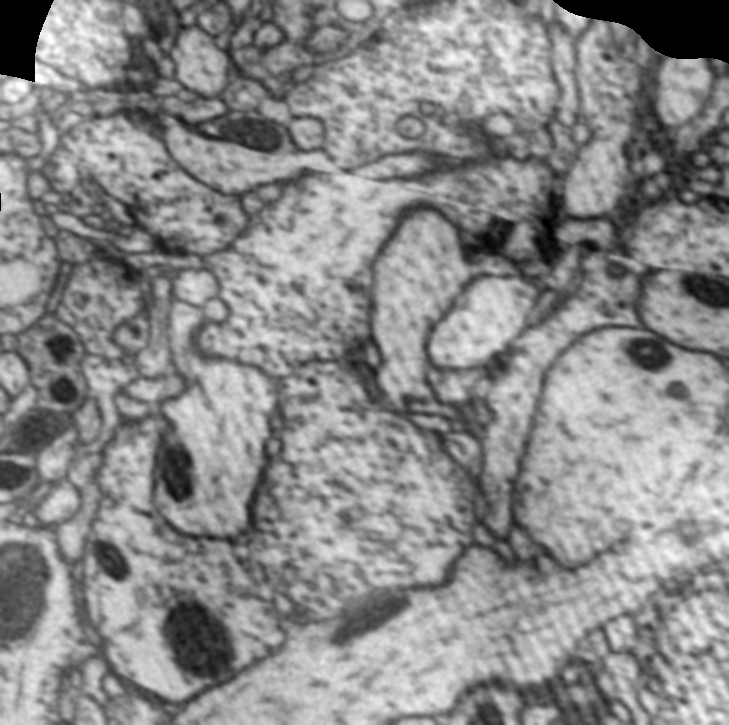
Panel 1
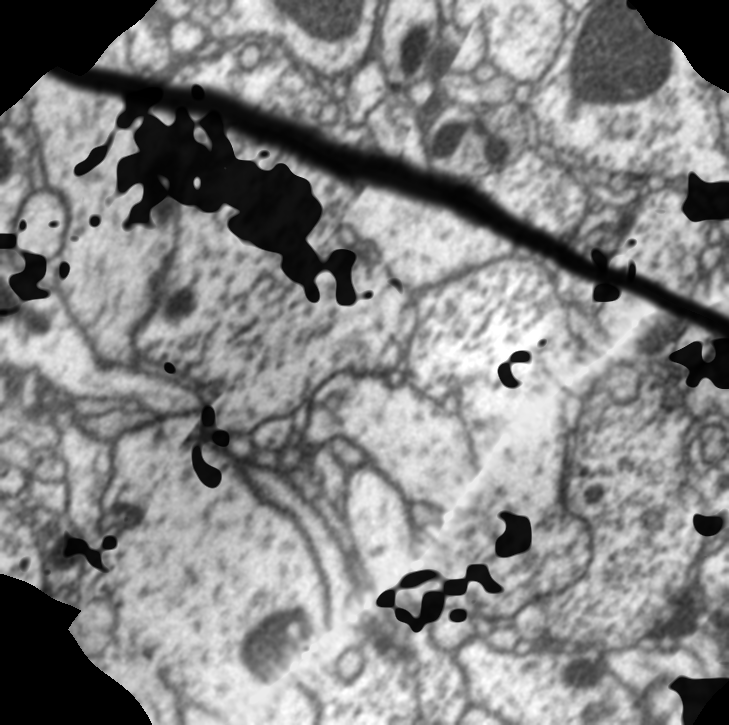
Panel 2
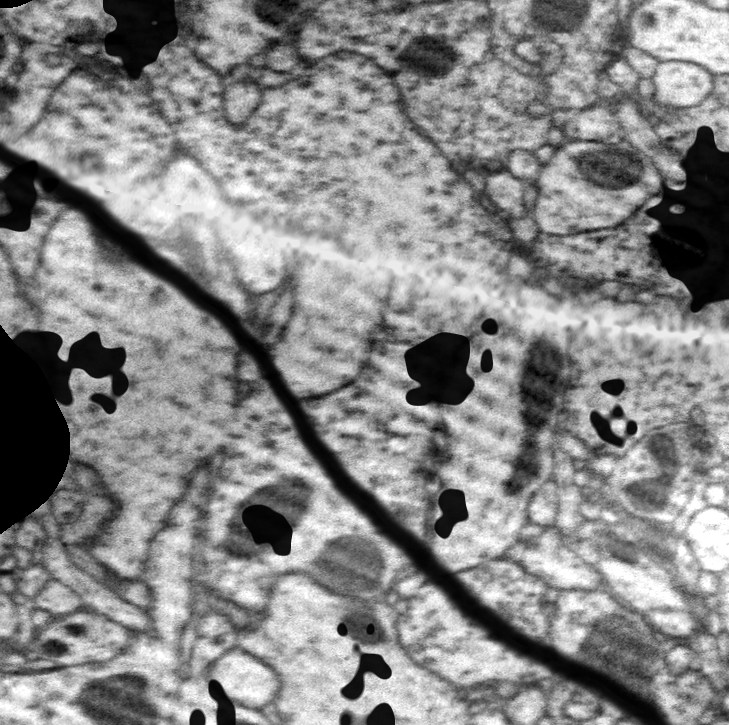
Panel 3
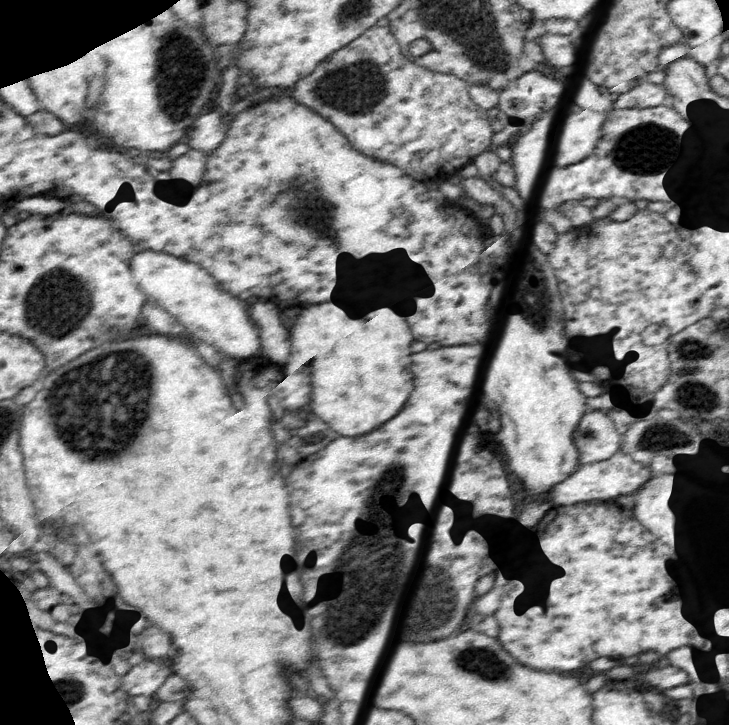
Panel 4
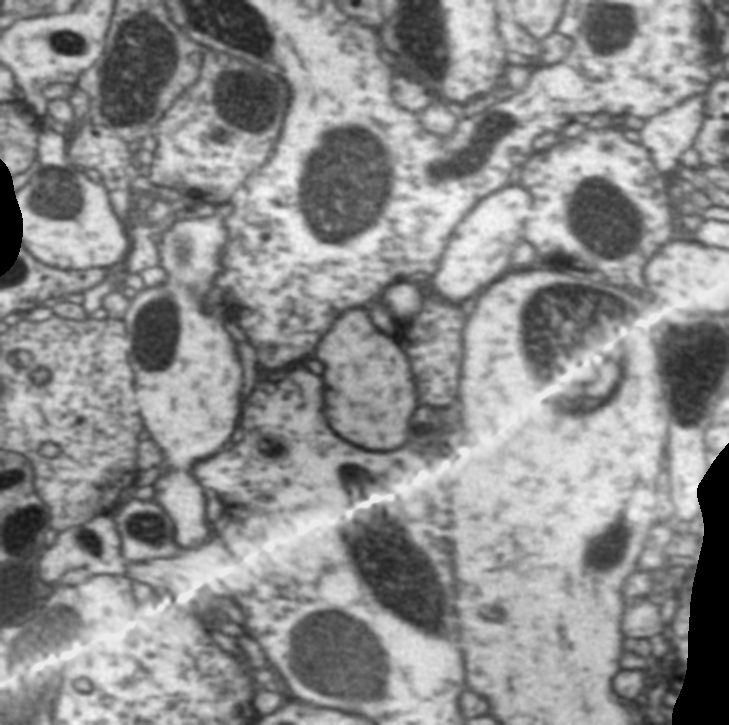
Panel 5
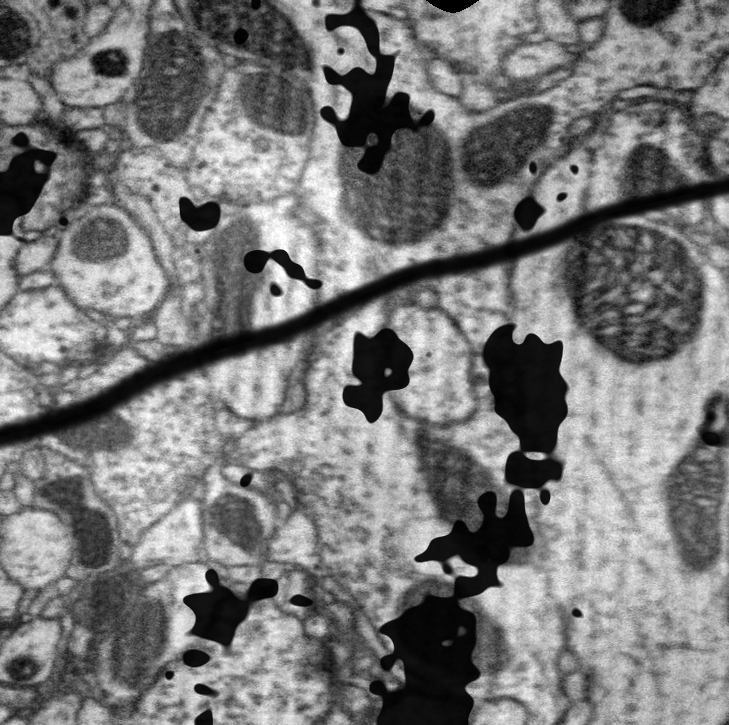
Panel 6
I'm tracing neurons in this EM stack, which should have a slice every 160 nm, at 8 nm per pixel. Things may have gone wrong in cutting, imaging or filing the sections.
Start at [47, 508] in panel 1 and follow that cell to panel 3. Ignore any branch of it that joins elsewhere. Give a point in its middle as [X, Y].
[562, 569]

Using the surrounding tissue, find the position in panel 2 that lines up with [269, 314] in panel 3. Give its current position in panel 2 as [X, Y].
[351, 467]

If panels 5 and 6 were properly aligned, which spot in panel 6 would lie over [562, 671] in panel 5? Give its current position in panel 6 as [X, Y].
[675, 611]

